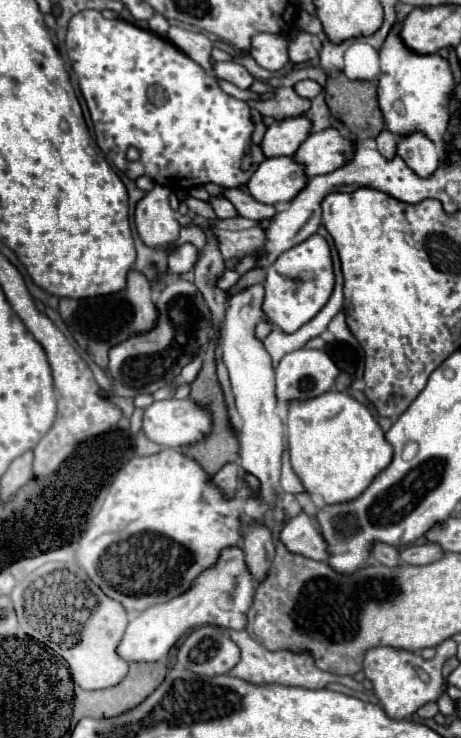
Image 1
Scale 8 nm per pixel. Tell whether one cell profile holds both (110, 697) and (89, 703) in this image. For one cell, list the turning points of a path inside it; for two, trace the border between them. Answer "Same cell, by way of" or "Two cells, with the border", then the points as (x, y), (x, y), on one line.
Same cell, by way of (99, 699)

